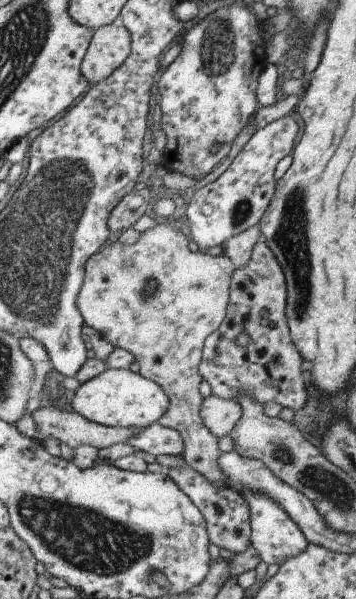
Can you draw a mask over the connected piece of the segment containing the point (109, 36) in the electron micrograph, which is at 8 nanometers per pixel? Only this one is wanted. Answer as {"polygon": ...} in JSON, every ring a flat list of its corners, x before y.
{"polygon":[[112,23,94,30,93,39,81,62,83,77,95,85,109,78,130,54,131,38,125,26]]}

